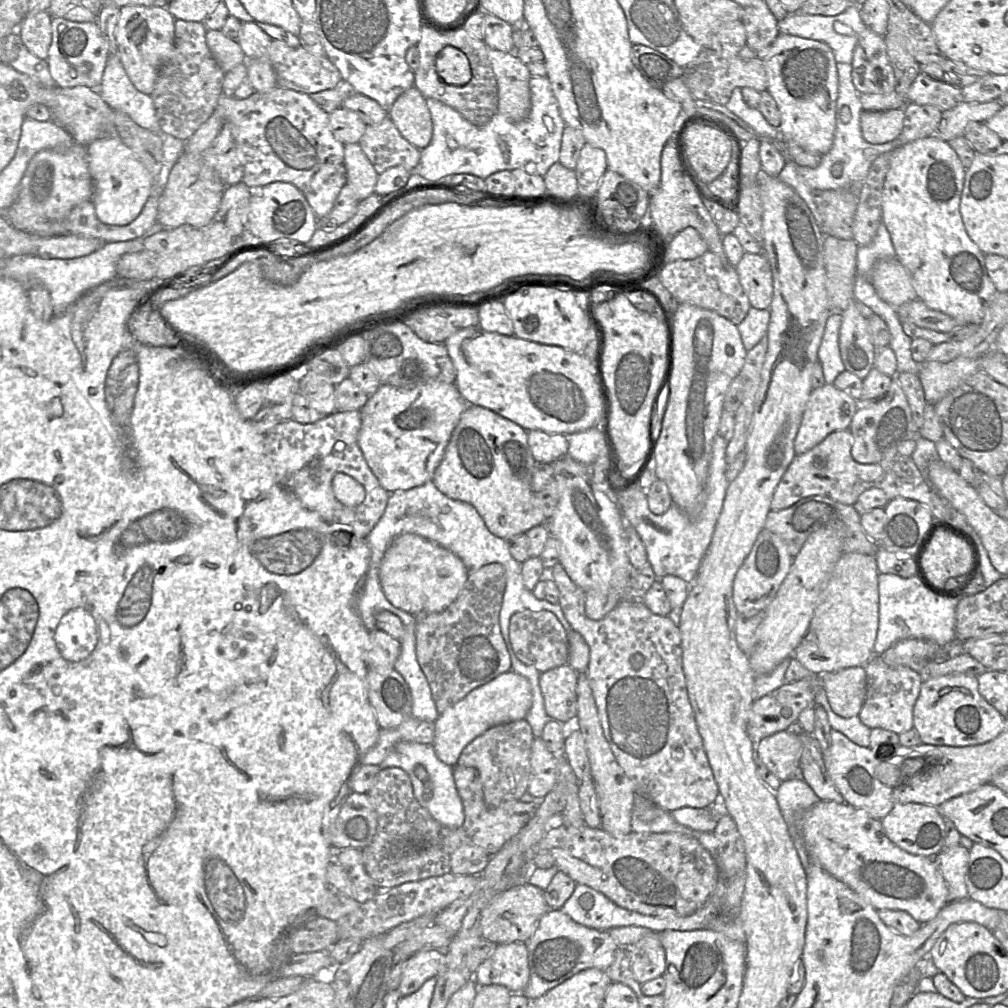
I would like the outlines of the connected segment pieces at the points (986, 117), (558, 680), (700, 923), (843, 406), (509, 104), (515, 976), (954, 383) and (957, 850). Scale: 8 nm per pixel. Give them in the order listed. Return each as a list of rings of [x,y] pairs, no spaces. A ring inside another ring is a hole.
[[[998,100],[988,103],[963,102],[950,110],[942,112],[940,125],[932,136],[937,136],[946,142],[957,137],[963,137],[970,122],[986,123],[1002,108],[1003,106]]]
[[[569,664],[540,675],[539,685],[548,717],[564,723],[577,715],[578,672]]]
[[[719,880],[715,891],[709,896],[706,902],[694,913],[688,916],[668,916],[668,917],[655,917],[649,915],[643,915],[635,911],[630,911],[622,908],[612,902],[604,894],[594,890],[593,888],[576,884],[574,892],[570,898],[562,906],[561,912],[569,916],[576,923],[584,925],[589,928],[608,931],[613,928],[625,927],[625,926],[637,926],[647,929],[651,929],[655,932],[676,930],[676,931],[691,931],[706,929],[707,919],[710,914],[713,914],[720,903],[720,900],[724,894],[724,884]]]
[[[825,383],[822,387],[813,389],[806,403],[794,441],[795,454],[800,455],[809,451],[832,432],[849,429],[858,409],[858,401],[853,399],[847,392],[836,388],[833,384]]]
[[[488,48],[488,59],[498,86],[498,112],[511,122],[526,119],[531,110],[528,67],[514,52]]]
[[[523,942],[498,944],[474,973],[479,987],[496,984],[506,987],[511,993],[521,993],[529,977],[528,950]]]
[[[962,358],[946,363],[926,361],[920,364],[918,375],[927,403],[935,405],[950,391],[979,371],[981,371],[979,358]]]
[[[961,845],[944,848],[932,859],[946,882],[949,902],[968,898],[966,872],[969,850]]]

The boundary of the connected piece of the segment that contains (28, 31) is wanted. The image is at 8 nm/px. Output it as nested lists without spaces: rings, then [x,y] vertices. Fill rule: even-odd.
[[[48,11],[27,13],[20,26],[15,30],[19,33],[24,46],[35,56],[47,60],[52,41],[51,21]]]

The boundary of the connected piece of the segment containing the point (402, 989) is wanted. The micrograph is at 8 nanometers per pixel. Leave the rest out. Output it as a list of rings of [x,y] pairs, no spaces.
[[[424,949],[411,955],[404,966],[397,991],[400,997],[415,992],[429,978],[436,977],[445,960],[444,950]]]

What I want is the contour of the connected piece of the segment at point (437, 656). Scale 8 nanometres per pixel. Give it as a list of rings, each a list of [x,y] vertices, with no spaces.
[[[500,563],[486,564],[476,571],[468,571],[464,587],[446,609],[414,615],[417,660],[439,714],[472,690],[511,670],[510,654],[499,624],[505,588],[504,566]]]

